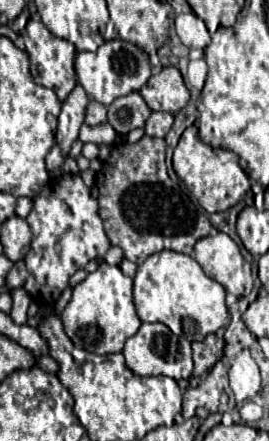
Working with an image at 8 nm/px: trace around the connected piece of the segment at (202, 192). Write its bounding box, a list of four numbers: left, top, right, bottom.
[172,125,249,213]

